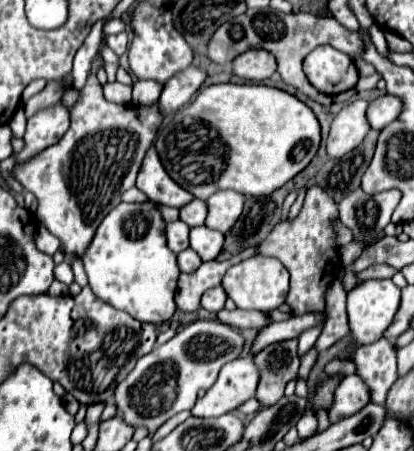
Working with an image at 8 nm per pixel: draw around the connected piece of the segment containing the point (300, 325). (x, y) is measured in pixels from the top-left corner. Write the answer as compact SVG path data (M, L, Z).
M306 312L304 316L294 316L286 322L270 322L266 328L262 328L258 332L258 336L252 342L252 352L256 354L258 350L274 344L274 342L282 342L282 340L292 340L298 338L304 330L314 328L318 324L322 324L322 320L326 318L326 314L316 314L316 312Z

